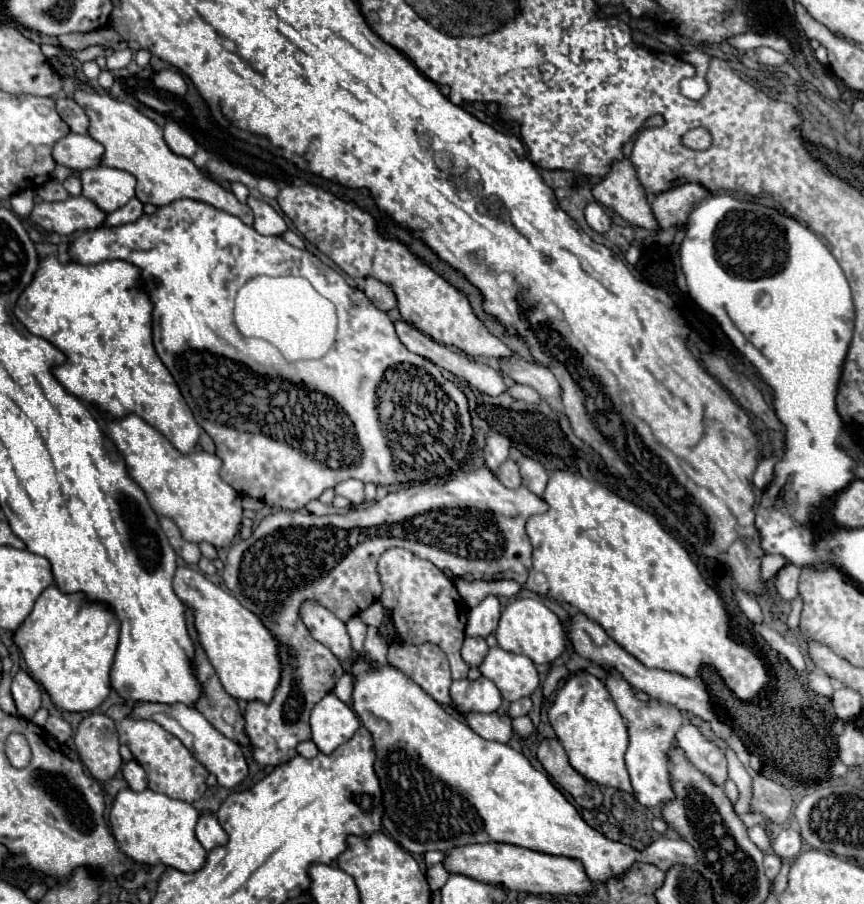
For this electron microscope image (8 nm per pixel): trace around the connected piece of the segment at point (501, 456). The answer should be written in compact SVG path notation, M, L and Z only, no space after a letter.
M490 432L486 436L486 448L484 448L486 466L492 472L498 472L500 464L508 460L508 450L510 450L510 442L504 436L500 436L498 432Z

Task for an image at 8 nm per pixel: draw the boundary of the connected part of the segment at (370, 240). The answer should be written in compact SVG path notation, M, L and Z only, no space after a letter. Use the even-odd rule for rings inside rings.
M292 185L280 190L278 204L282 212L294 222L296 230L320 252L332 258L350 278L374 276L380 282L392 286L394 294L398 296L398 310L402 318L436 342L456 346L470 356L502 358L512 354L512 350L502 340L492 336L486 326L474 316L470 302L462 292L434 274L434 270L424 266L414 254L408 252L404 244L380 238L374 218L368 212L360 210L356 204L344 202L315 186ZM334 240L340 240L342 246L334 246Z

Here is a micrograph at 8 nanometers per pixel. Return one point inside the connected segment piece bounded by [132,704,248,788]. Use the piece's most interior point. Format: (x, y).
(221, 756)

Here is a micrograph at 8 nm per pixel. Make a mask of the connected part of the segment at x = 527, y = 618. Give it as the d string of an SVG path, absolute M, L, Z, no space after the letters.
M518 598L502 610L500 624L496 630L498 646L512 654L524 654L534 664L550 664L554 662L566 646L566 636L560 624L560 618L550 612L540 600L534 598Z

